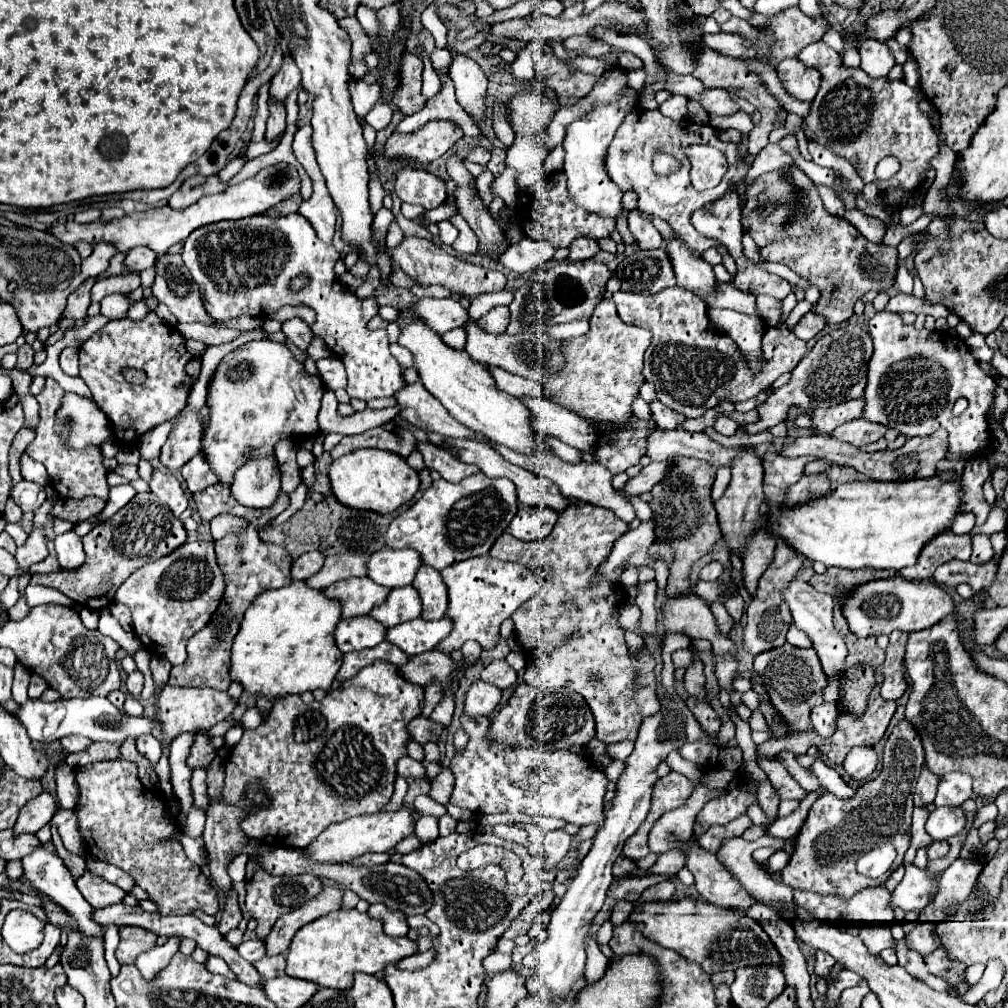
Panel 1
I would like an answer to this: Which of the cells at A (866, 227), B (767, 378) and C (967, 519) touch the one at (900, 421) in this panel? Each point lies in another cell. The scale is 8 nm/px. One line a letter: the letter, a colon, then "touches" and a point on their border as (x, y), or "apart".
A: apart
B: apart
C: apart

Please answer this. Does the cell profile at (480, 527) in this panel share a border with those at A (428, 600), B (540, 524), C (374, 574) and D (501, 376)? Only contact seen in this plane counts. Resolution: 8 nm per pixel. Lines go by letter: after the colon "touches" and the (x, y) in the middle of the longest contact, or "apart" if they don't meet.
A: touches (431, 567)
B: touches (513, 517)
C: touches (407, 548)
D: apart

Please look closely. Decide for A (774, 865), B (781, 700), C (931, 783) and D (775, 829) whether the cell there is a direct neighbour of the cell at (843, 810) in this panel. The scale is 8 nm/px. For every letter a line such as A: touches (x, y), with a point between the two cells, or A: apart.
A: touches (787, 863)
B: apart
C: touches (915, 784)
D: touches (807, 815)

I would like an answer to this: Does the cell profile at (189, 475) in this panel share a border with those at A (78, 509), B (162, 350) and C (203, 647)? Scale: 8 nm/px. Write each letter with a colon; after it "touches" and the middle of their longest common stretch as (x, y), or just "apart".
A: apart
B: apart
C: touches (206, 487)

